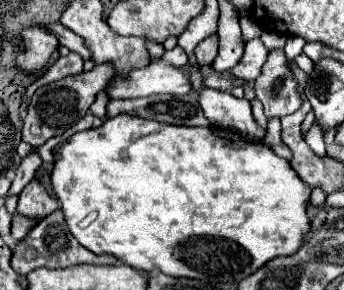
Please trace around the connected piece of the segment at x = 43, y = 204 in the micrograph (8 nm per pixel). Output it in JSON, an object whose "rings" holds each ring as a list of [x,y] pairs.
{"rings":[[[32,180],[22,190],[22,196],[18,198],[16,212],[20,216],[26,216],[26,218],[38,218],[36,222],[40,222],[48,214],[52,214],[56,208],[58,208],[58,202],[52,196],[48,196],[46,190],[36,180]]]}

